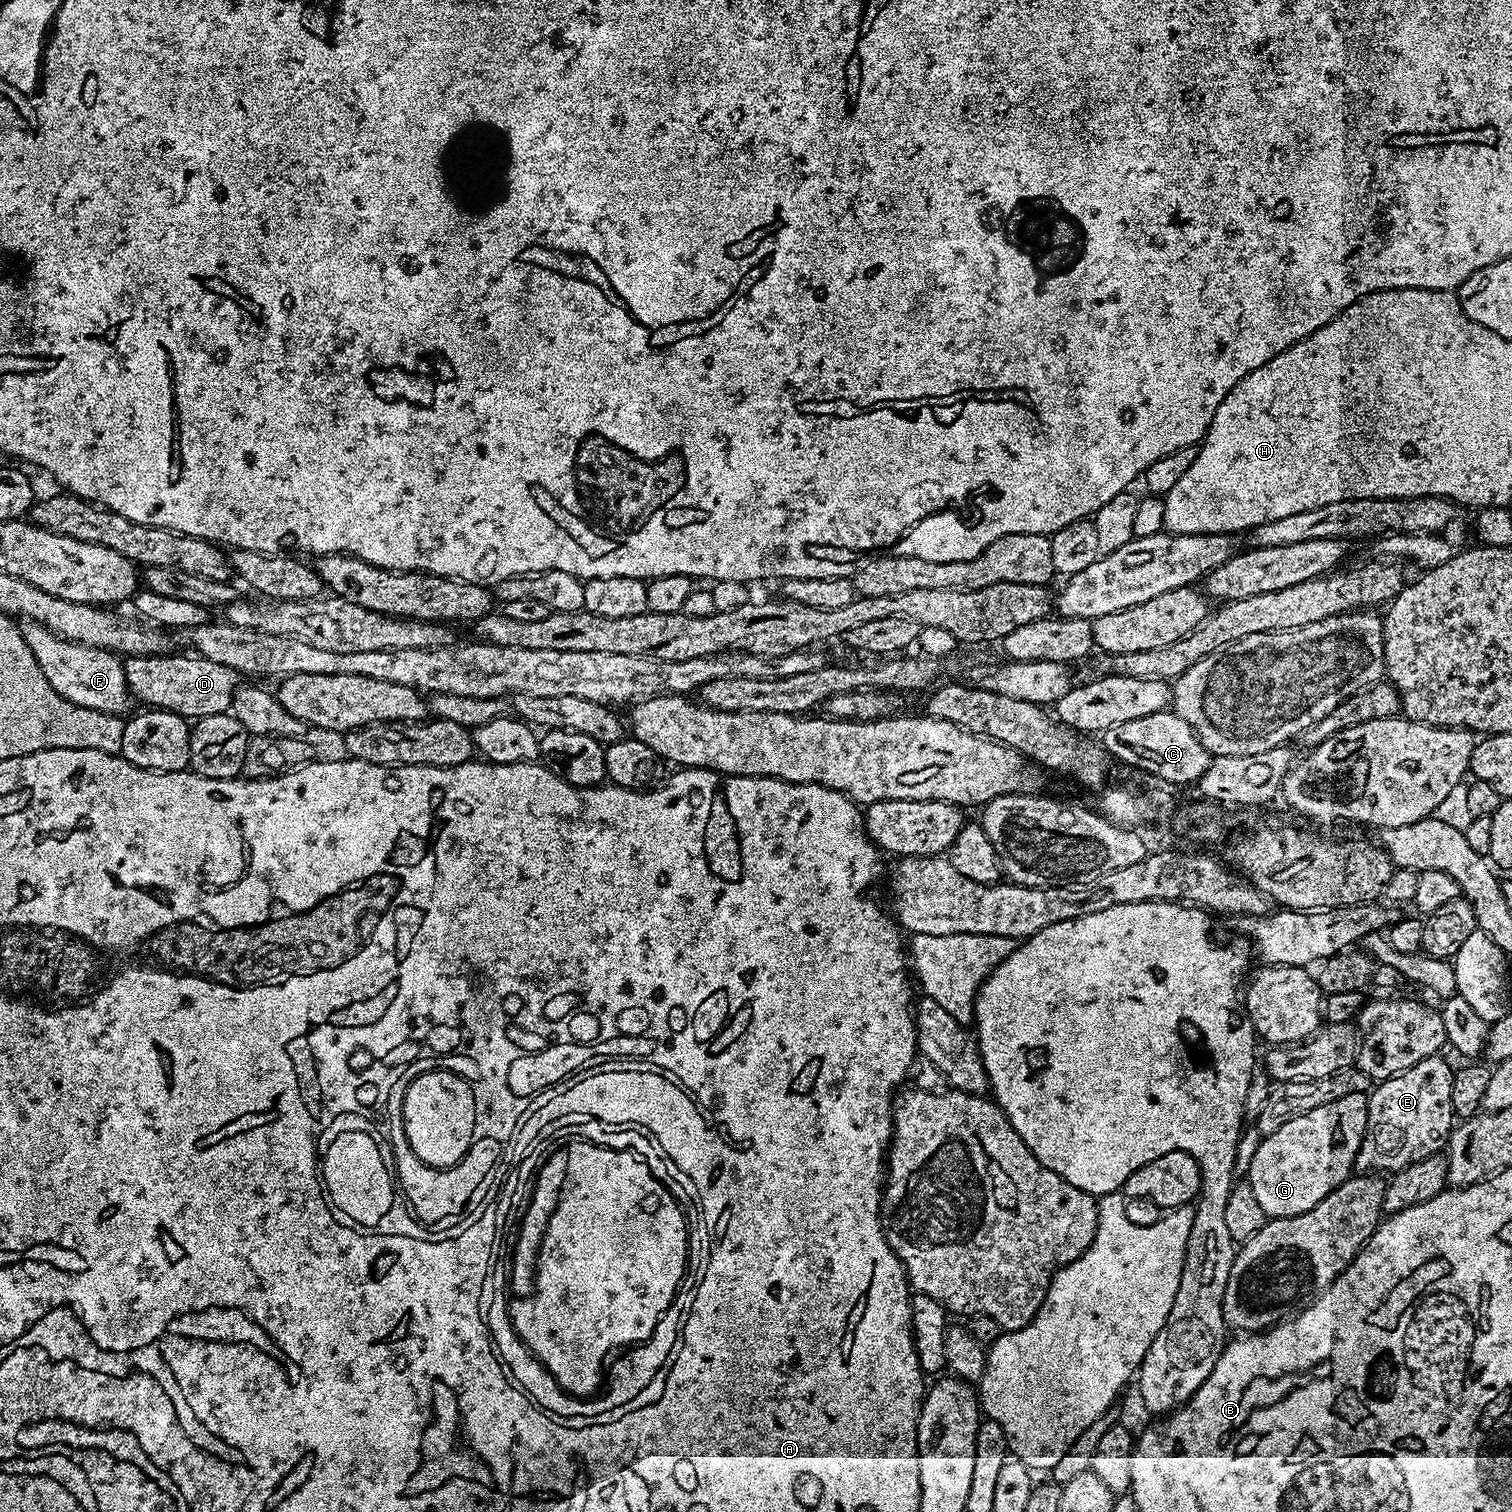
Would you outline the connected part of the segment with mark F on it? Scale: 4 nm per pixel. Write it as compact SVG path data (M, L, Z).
M24 620L20 624L26 646L34 654L38 666L42 666L46 682L70 702L86 706L90 710L102 710L117 714L127 713L130 693L121 657L114 652L107 652L94 646L82 646L70 642L33 620Z

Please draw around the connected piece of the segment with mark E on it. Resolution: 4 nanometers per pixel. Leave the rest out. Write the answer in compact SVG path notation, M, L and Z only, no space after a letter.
M1437 1054L1430 1058L1426 1058L1422 1062L1410 1066L1410 1070L1400 1072L1396 1076L1391 1076L1388 1080L1379 1081L1379 1083L1371 1089L1370 1095L1368 1096L1368 1121L1366 1122L1366 1130L1364 1131L1364 1137L1360 1143L1360 1149L1356 1155L1355 1163L1355 1167L1359 1169L1361 1173L1391 1174L1398 1171L1399 1168L1405 1168L1414 1162L1418 1162L1422 1158L1435 1156L1445 1147L1446 1141L1454 1127L1454 1113L1452 1111L1452 1103L1450 1102L1450 1086L1452 1085L1452 1073L1454 1068L1453 1065L1448 1065L1442 1057L1443 1055Z

